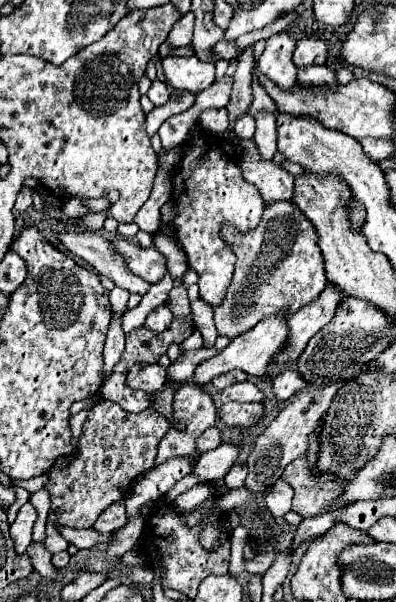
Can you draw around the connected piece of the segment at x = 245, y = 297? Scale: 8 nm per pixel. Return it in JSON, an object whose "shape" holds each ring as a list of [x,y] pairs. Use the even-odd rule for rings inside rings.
{"shape":[[[293,201],[267,203],[261,223],[247,233],[239,233],[233,225],[223,223],[221,239],[229,243],[237,257],[237,265],[229,297],[215,307],[215,325],[219,335],[237,337],[255,327],[267,315],[275,315],[285,307],[295,313],[315,299],[327,285],[315,227]]]}

